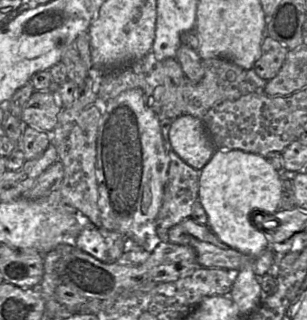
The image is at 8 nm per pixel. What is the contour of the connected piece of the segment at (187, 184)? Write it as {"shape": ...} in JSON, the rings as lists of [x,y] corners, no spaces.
{"shape":[[[173,150],[167,152],[168,177],[156,218],[156,233],[160,242],[167,240],[170,228],[190,218],[199,192],[200,171],[185,163]]]}

